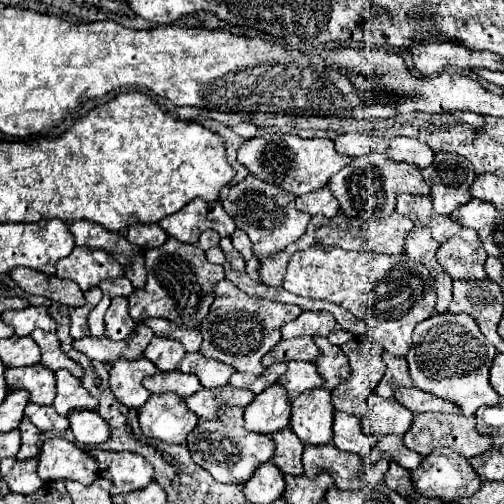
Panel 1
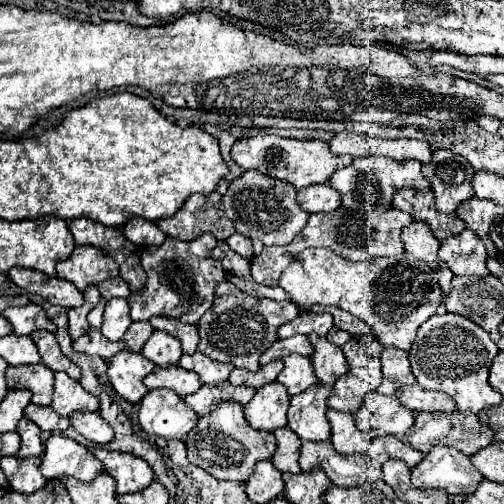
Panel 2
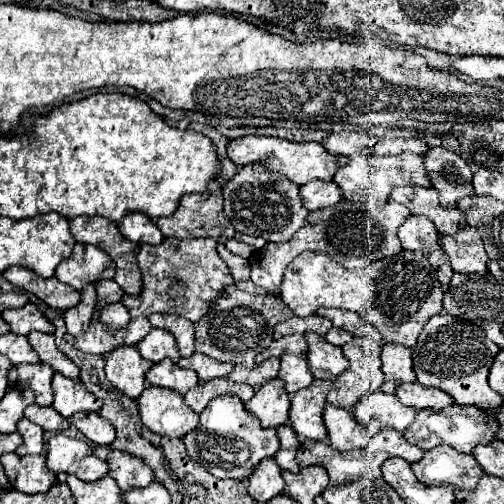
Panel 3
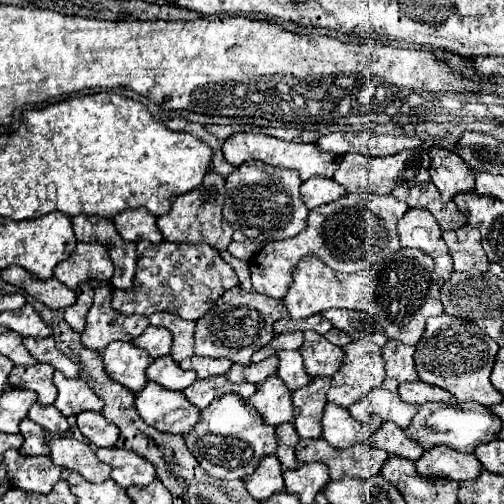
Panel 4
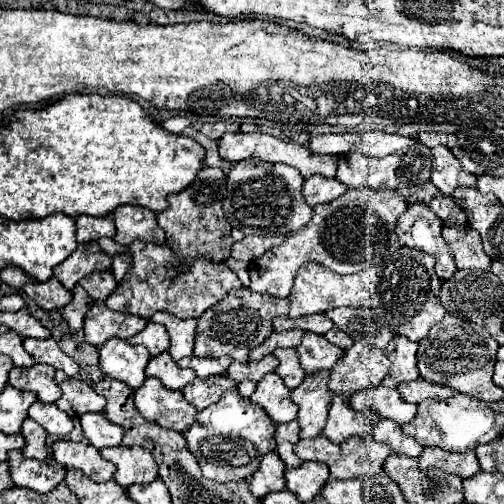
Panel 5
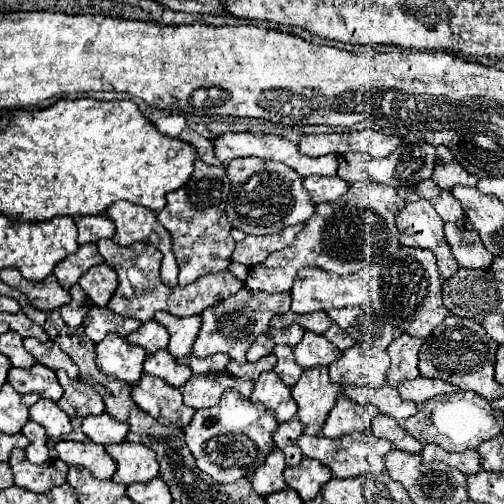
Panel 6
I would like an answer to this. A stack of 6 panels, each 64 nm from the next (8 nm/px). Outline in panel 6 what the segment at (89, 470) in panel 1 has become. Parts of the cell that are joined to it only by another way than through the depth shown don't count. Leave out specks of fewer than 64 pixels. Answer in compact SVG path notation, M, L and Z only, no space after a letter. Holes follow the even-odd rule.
M60 440L54 446L58 450L60 460L70 466L84 466L92 472L92 476L104 480L116 472L116 462L108 456L102 444L94 442L74 442L74 440Z

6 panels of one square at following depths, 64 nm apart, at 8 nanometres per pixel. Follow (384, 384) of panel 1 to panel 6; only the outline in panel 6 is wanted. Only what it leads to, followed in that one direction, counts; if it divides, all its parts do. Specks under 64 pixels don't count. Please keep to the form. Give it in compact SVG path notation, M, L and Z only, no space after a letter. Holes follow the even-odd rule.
M402 334L388 346L388 354L392 358L392 364L388 370L390 386L396 386L404 380L414 380L420 376L416 366L418 366L418 350L422 342L424 342L422 338L412 338L408 334Z

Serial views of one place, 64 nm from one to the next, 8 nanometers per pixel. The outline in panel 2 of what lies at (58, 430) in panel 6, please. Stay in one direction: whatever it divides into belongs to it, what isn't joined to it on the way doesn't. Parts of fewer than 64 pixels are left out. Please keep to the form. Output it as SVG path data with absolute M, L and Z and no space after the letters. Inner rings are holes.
M30 404L30 406L26 406L26 416L34 424L38 424L42 430L48 430L48 432L64 432L70 426L68 418L58 416L50 406Z

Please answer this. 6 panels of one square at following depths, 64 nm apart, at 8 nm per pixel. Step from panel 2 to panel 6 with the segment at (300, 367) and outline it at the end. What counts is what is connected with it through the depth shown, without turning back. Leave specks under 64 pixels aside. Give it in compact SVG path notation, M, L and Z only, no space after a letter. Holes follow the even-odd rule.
M276 346L274 356L278 358L278 362L274 366L274 372L282 378L282 382L286 386L294 386L302 376L302 368L296 364L292 348L290 346Z

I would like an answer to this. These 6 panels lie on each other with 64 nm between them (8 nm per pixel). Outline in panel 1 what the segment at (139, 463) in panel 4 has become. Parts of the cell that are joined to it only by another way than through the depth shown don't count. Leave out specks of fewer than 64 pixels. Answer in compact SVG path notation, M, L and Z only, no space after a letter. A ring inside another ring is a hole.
M90 450L90 456L100 464L100 476L112 480L112 496L140 490L154 480L154 468L140 454Z

